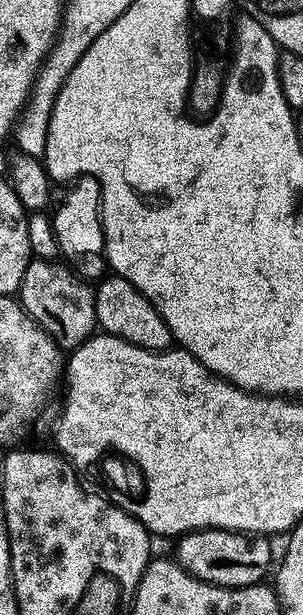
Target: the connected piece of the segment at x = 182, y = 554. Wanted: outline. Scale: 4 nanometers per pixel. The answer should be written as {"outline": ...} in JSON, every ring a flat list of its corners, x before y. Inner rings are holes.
{"outline":[[210,528,187,532,177,541,179,564,200,580,210,584,239,588,261,583,272,562,272,546,262,536,229,532,226,529]]}

